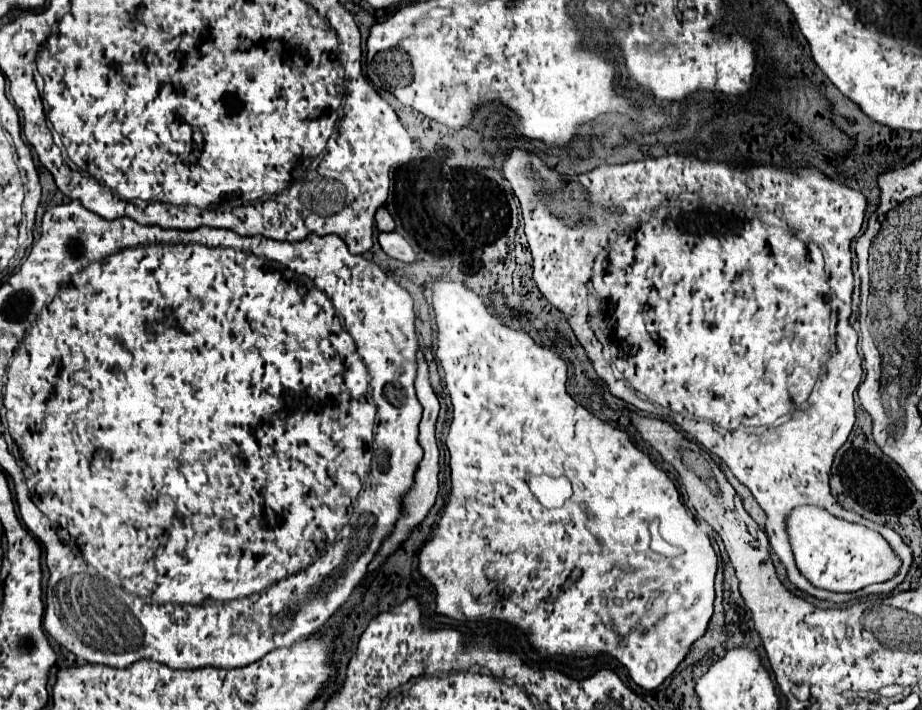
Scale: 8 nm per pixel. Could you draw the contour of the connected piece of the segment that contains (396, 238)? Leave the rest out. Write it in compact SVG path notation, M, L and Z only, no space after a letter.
M396 231L380 233L378 241L380 241L384 253L390 255L392 259L398 259L398 261L404 261L404 263L412 263L416 259L412 247L408 245L408 241L400 233L396 233Z

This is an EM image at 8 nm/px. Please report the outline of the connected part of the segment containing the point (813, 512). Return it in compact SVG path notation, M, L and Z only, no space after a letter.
M804 505L793 509L788 531L798 569L816 587L830 591L856 591L870 583L886 581L898 571L898 557L878 533L866 529L864 525L836 519L822 507Z

